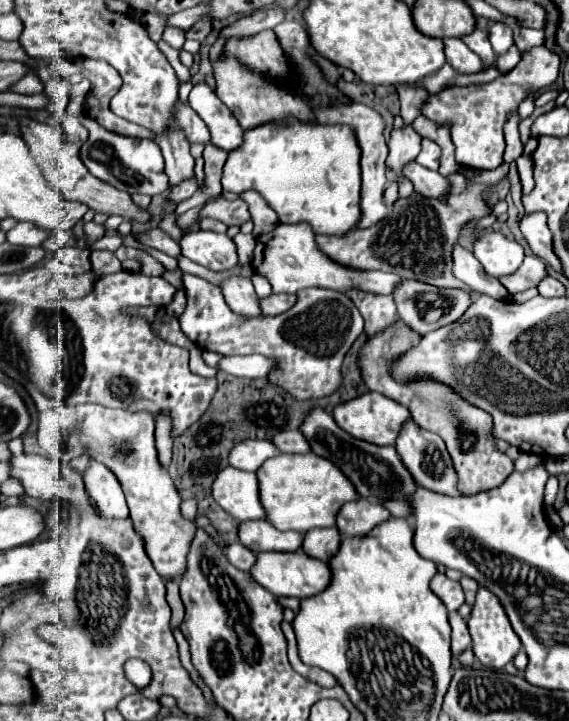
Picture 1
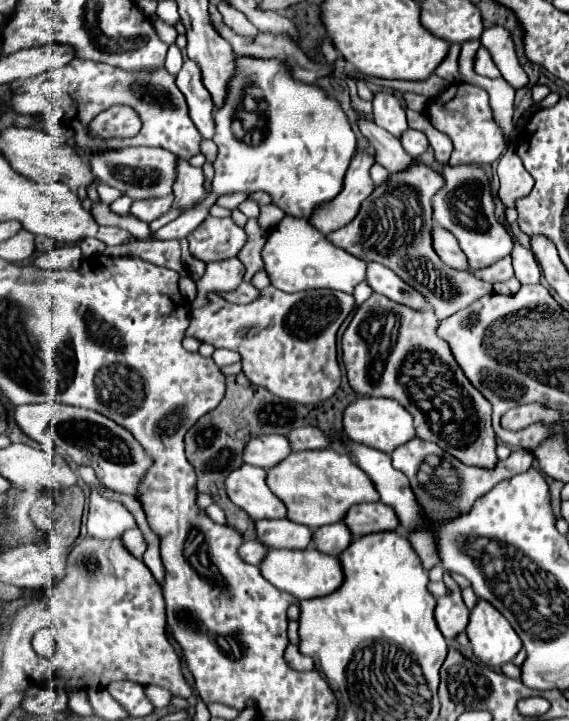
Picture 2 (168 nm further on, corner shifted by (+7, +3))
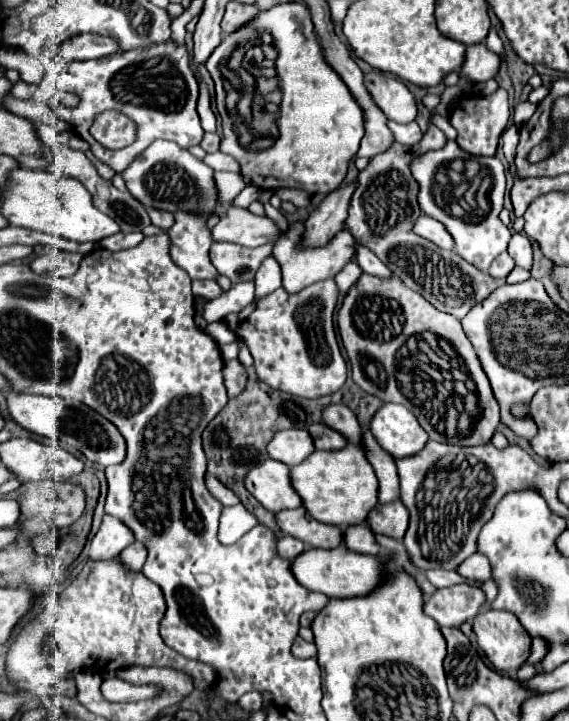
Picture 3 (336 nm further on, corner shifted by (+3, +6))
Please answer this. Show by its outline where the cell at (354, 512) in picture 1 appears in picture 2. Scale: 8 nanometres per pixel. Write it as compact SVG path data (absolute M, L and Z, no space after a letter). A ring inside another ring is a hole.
M381 502L353 506L343 522L353 532L353 536L367 536L367 534L375 534L375 532L393 532L393 530L401 528L401 522L397 520L397 514L393 512L393 508L389 508L387 504L381 504Z

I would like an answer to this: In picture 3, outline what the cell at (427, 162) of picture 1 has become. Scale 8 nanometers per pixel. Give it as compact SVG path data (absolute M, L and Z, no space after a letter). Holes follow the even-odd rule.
M389 121L389 129L393 129L395 139L397 139L401 145L407 145L407 147L417 145L417 143L421 141L421 137L423 137L423 131L419 129L419 125L417 125L415 121L405 123L405 125L399 125L399 123Z

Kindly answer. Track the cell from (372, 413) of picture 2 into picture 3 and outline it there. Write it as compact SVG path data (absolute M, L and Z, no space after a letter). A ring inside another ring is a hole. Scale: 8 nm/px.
M385 403L377 409L369 423L369 431L395 459L419 453L427 441L427 433L421 429L415 415L395 403Z

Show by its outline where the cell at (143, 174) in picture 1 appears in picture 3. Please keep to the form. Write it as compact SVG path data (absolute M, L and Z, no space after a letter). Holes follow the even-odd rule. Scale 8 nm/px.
M155 141L145 149L127 169L121 171L127 191L145 207L165 209L175 213L177 209L197 209L201 213L217 211L217 189L213 183L213 169L195 159L187 149L173 145L173 141Z

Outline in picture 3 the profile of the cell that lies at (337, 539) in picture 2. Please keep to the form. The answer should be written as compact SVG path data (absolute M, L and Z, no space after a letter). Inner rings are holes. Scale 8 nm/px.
M363 523L359 525L349 525L343 531L343 545L355 553L363 553L363 555L377 555L379 553L379 545L371 533L371 529Z

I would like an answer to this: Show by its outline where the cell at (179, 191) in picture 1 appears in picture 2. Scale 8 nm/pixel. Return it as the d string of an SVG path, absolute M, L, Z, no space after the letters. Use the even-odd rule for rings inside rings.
M165 196L165 198L153 198L153 200L137 200L131 206L131 214L137 216L143 222L153 222L159 216L163 216L173 204L173 196Z

